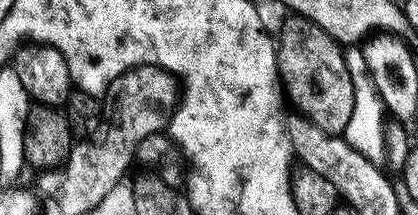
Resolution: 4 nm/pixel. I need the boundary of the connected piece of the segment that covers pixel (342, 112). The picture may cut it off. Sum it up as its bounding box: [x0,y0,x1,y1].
[276,16,353,135]

